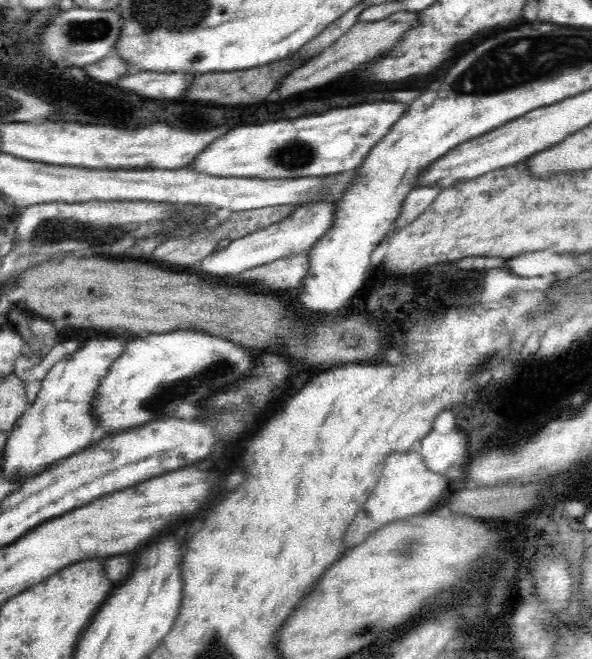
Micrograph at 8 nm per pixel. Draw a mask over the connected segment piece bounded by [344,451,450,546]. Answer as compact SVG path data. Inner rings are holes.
M416 451L390 453L383 466L383 472L376 488L348 527L344 546L358 546L366 538L376 533L379 528L391 522L406 520L407 517L414 515L423 516L431 511L436 511L440 496L444 494L444 490L450 484L445 475L428 470L421 453Z

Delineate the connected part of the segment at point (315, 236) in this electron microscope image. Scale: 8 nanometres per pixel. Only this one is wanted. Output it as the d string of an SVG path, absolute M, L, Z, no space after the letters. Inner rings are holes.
M336 202L312 203L298 207L279 223L252 232L244 238L238 238L230 242L227 248L210 254L208 258L201 260L201 268L212 278L230 278L290 255L308 255L308 252L320 242L320 238L334 228L334 220L336 220Z

